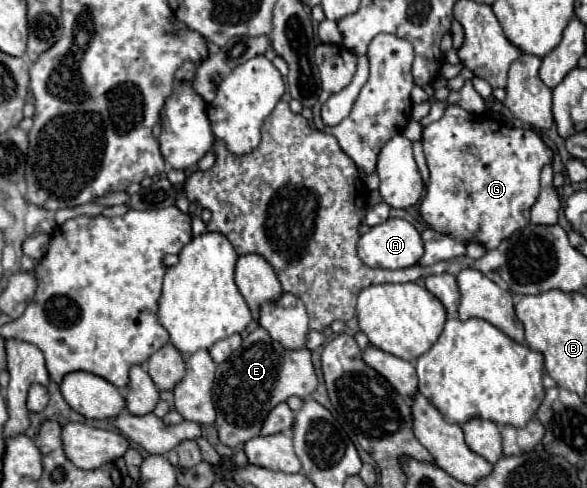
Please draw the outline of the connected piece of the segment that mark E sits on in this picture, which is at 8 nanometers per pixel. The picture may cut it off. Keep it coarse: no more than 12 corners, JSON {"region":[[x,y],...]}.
{"region":[[261,326],[217,364],[219,440],[235,448],[265,414],[317,388],[307,348]]}

